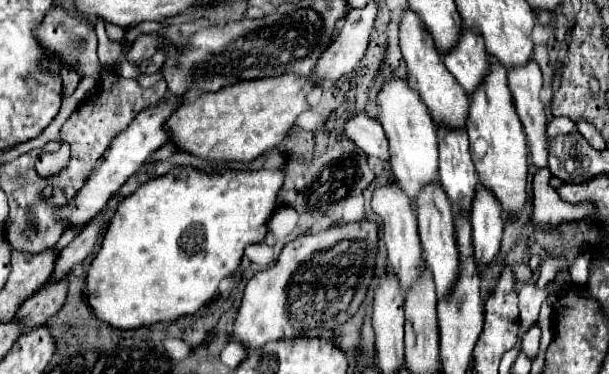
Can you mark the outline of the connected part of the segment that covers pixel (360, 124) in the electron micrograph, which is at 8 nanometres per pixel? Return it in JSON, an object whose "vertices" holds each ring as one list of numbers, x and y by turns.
{"vertices":[[360,114,352,120,348,120,344,130,346,130,346,136,352,138,362,152,388,162,390,146,388,146,388,138,378,120,372,120,372,118]]}

